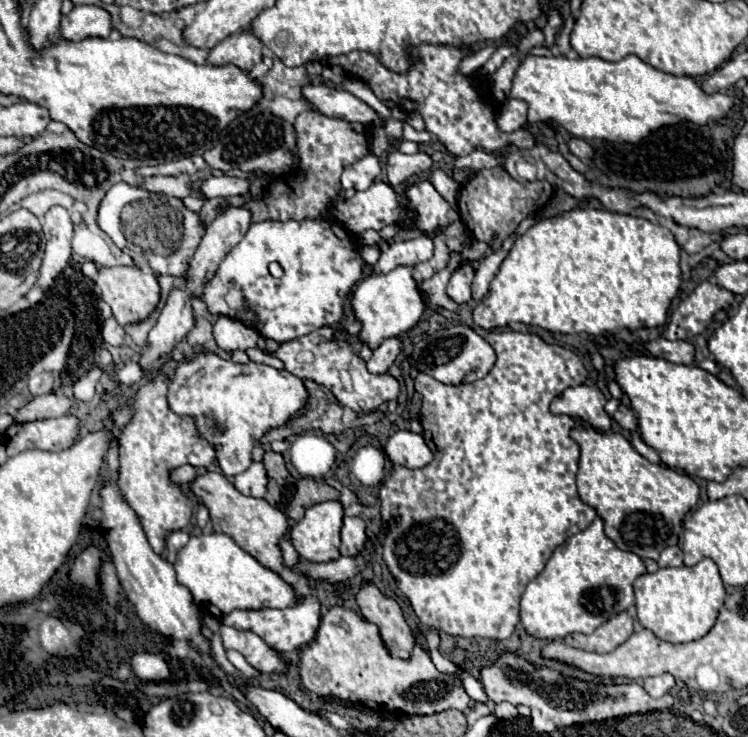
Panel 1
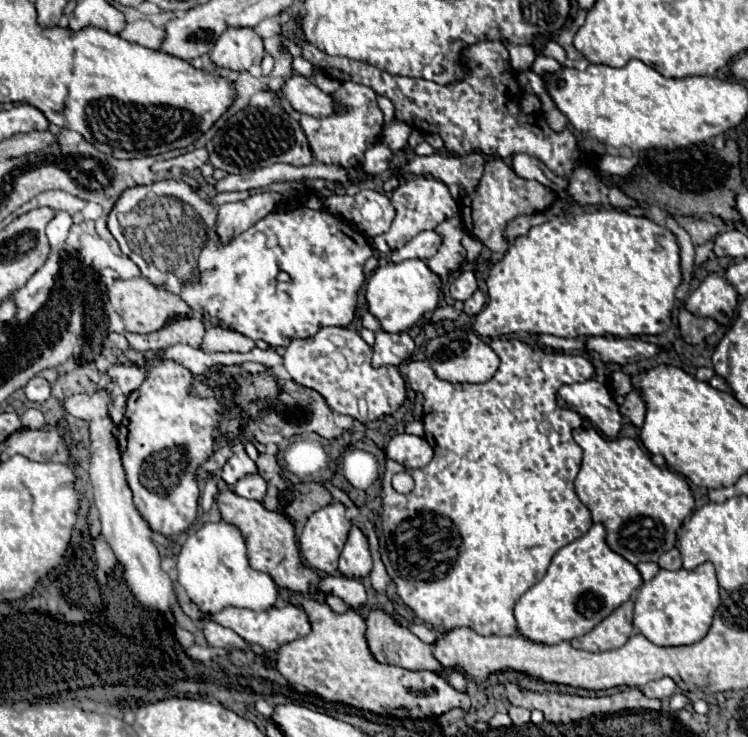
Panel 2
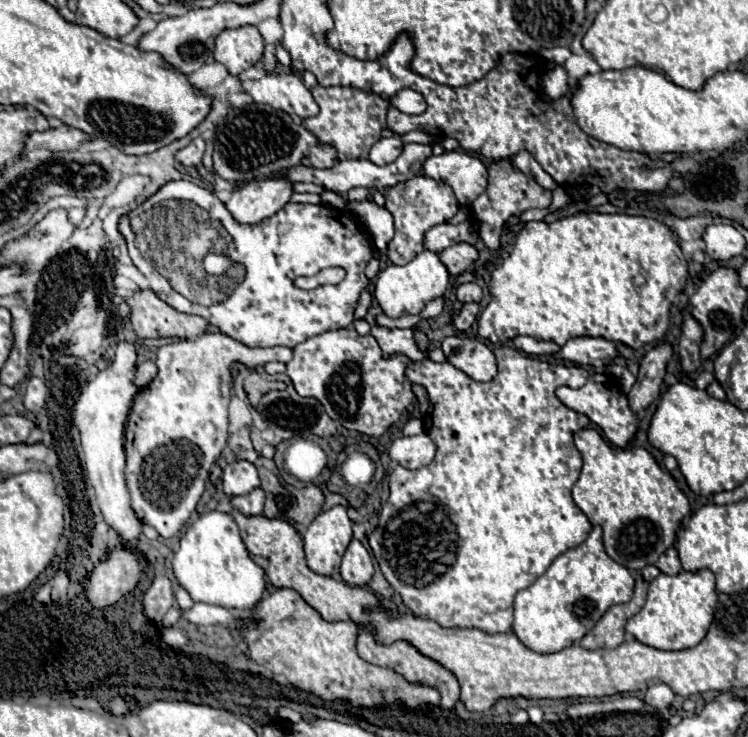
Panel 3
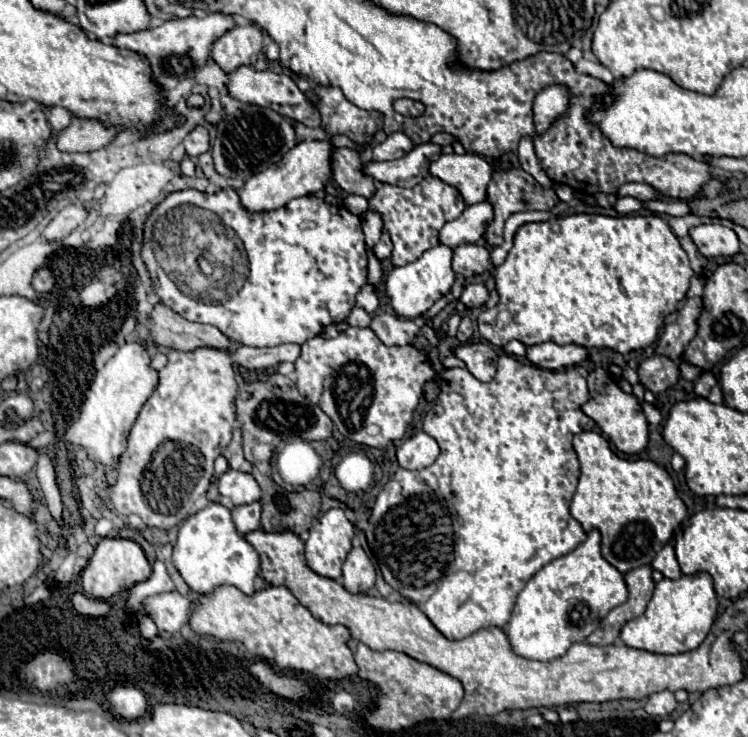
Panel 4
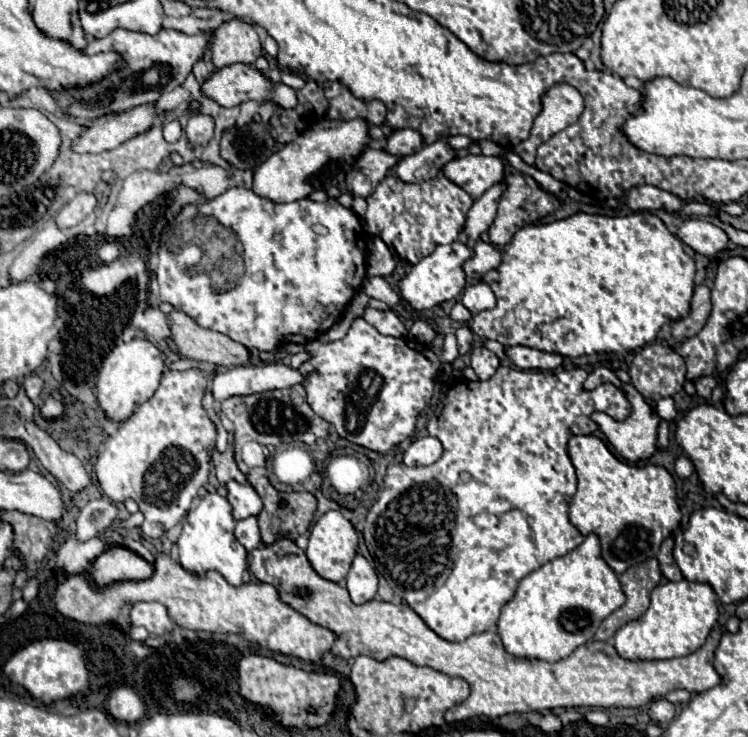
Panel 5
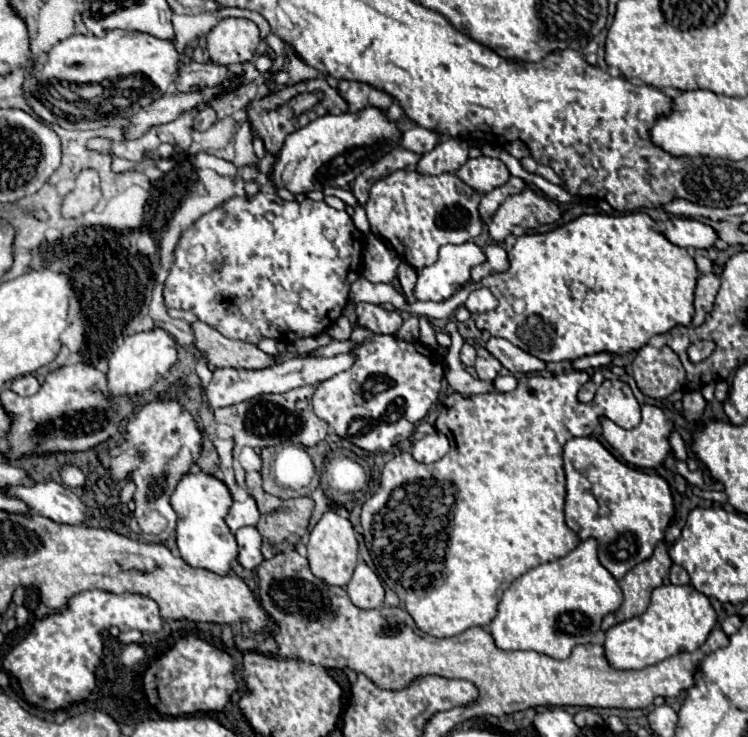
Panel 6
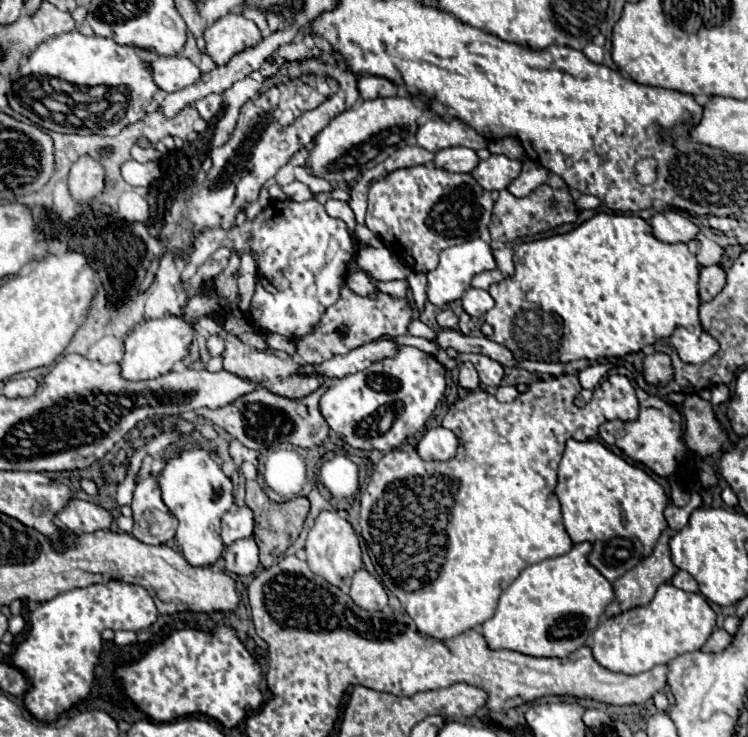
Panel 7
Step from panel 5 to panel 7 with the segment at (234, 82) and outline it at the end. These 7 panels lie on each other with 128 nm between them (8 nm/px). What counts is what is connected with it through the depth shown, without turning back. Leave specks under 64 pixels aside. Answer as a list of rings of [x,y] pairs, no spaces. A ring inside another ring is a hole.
[[[154,56],[148,66],[152,68],[152,78],[156,86],[164,92],[178,92],[190,84],[194,84],[202,72],[184,56],[180,58],[162,58]]]

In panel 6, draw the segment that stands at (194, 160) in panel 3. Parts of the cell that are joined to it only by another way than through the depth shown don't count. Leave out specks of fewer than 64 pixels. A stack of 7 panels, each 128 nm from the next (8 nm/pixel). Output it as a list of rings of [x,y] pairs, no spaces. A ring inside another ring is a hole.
[[[206,106],[206,108],[202,108],[202,110],[196,114],[196,118],[194,118],[194,128],[200,130],[200,132],[204,132],[204,130],[208,130],[216,120],[218,120],[218,118],[216,118],[214,108]]]

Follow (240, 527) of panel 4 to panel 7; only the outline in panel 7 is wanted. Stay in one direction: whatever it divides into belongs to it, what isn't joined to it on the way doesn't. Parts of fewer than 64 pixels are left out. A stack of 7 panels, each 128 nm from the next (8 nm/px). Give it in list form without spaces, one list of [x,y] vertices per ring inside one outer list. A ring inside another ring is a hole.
[[[254,538],[238,540],[222,552],[224,568],[238,576],[250,576],[258,568],[258,546]]]

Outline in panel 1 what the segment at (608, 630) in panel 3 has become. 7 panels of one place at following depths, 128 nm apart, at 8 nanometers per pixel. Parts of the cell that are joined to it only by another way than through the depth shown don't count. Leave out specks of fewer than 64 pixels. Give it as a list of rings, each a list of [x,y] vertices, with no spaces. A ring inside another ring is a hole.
[[[628,610],[616,614],[614,618],[606,620],[600,628],[596,628],[592,634],[570,634],[564,638],[564,644],[572,646],[572,648],[580,648],[580,650],[588,650],[588,652],[612,652],[614,648],[618,648],[620,644],[624,644],[632,630],[632,616]]]

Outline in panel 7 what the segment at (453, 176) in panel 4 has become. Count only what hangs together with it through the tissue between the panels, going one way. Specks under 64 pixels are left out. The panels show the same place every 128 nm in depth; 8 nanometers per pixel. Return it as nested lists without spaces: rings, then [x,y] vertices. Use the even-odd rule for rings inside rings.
[[[492,154],[488,160],[480,160],[478,166],[472,170],[472,176],[478,184],[488,192],[500,192],[516,180],[520,174],[522,164],[518,160],[508,160],[506,156]]]

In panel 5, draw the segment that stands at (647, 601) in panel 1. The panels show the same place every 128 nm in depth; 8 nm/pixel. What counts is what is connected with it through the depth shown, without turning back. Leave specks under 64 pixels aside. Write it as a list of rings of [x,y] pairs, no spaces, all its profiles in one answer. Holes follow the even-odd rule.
[[[688,580],[658,584],[650,594],[650,608],[638,618],[624,624],[614,634],[614,648],[624,660],[668,660],[692,654],[708,638],[718,620],[716,594],[708,584]]]

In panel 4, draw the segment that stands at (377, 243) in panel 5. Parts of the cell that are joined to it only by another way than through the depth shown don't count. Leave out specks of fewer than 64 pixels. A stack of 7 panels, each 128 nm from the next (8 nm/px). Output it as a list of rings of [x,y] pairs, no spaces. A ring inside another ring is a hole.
[[[382,234],[380,242],[372,248],[372,252],[374,252],[374,256],[376,256],[378,260],[388,260],[388,258],[392,256],[392,244],[390,244],[388,234]]]

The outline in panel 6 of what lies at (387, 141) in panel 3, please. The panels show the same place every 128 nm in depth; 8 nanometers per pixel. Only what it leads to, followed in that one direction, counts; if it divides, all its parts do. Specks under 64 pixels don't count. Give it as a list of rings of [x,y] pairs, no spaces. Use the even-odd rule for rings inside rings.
[[[414,126],[402,134],[402,146],[416,154],[430,152],[432,148],[436,148],[438,142],[440,142],[440,134],[422,126]]]

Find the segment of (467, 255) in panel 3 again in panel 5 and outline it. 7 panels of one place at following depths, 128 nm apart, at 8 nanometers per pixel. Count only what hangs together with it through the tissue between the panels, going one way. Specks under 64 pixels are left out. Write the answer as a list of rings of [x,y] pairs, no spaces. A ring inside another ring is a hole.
[[[476,242],[472,250],[474,250],[474,256],[470,260],[466,260],[466,264],[464,264],[464,272],[466,272],[468,278],[480,280],[486,272],[490,272],[492,268],[500,266],[502,254],[494,244]]]

